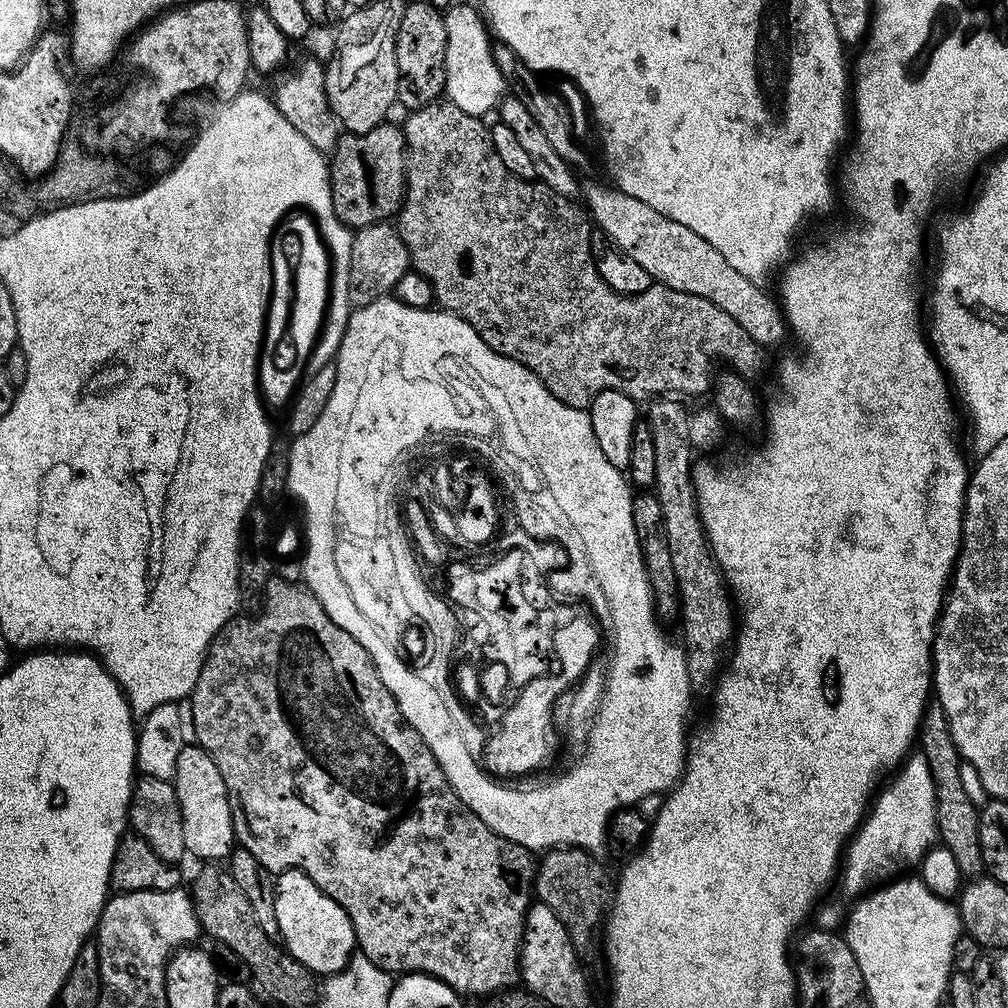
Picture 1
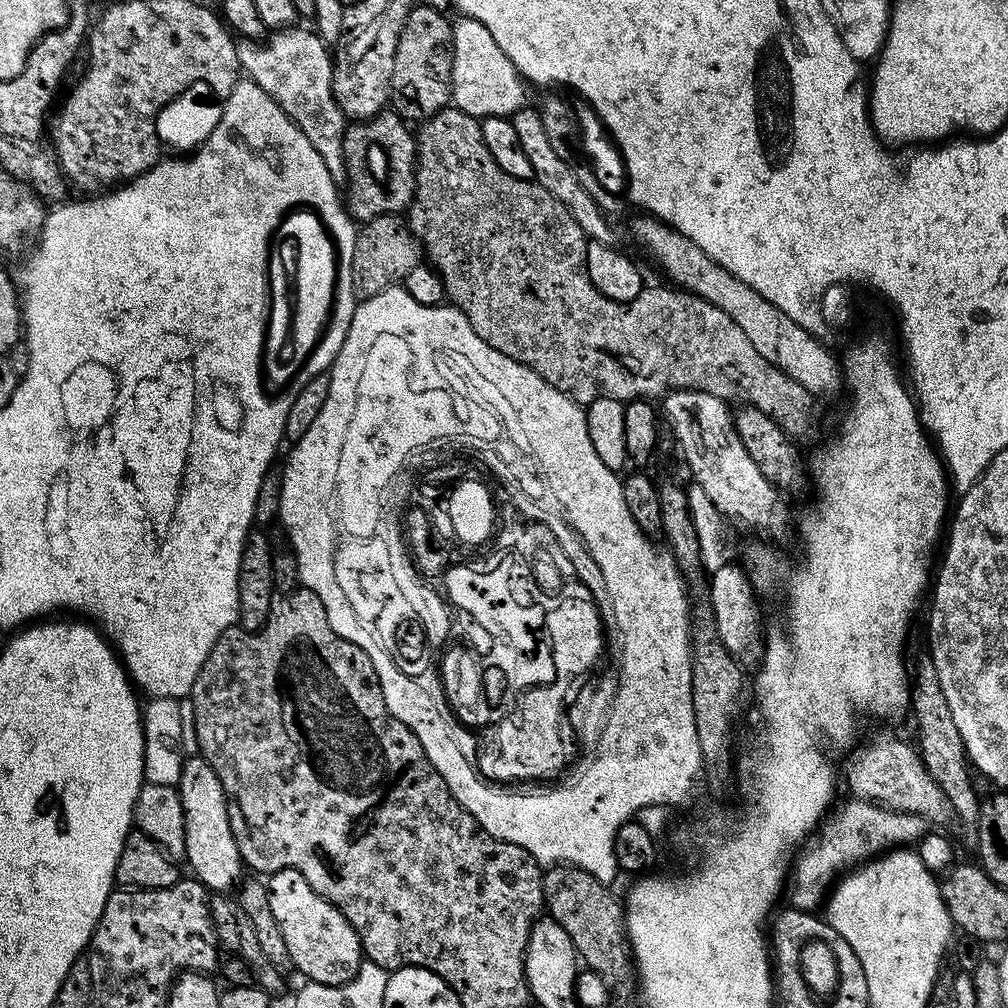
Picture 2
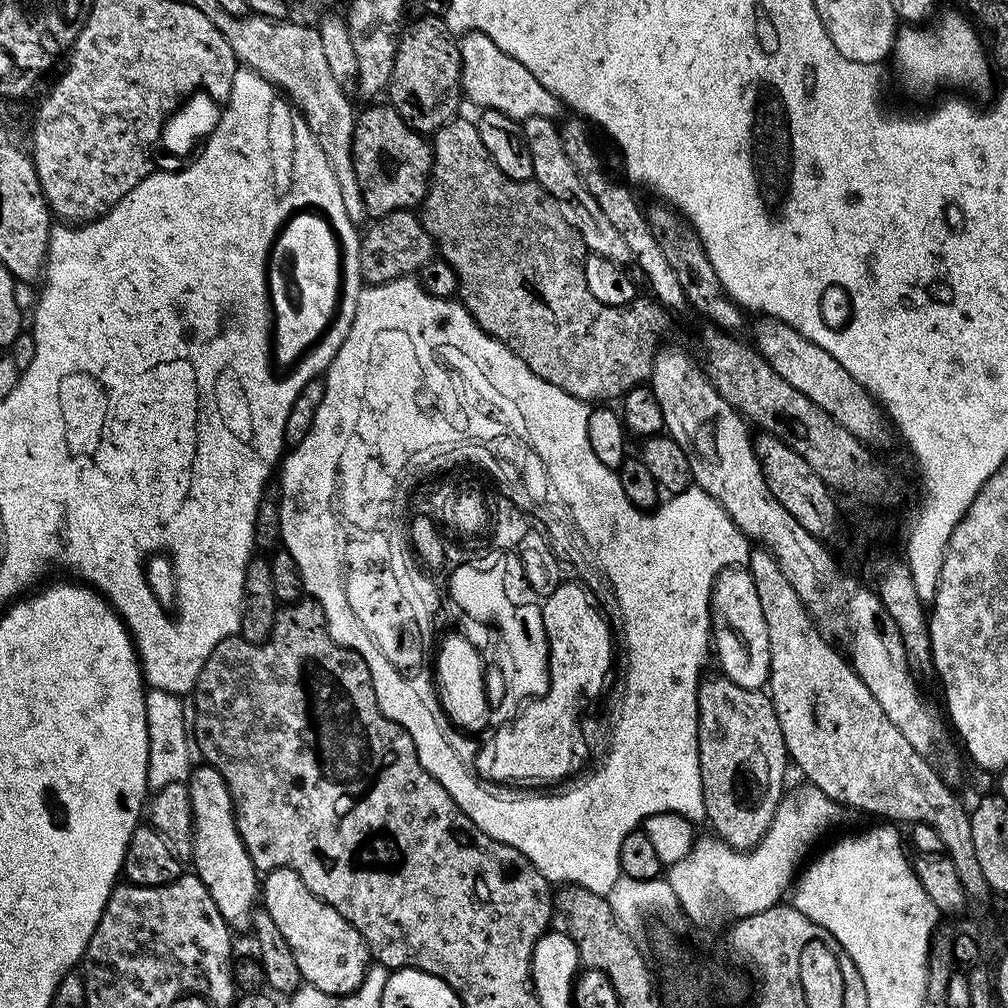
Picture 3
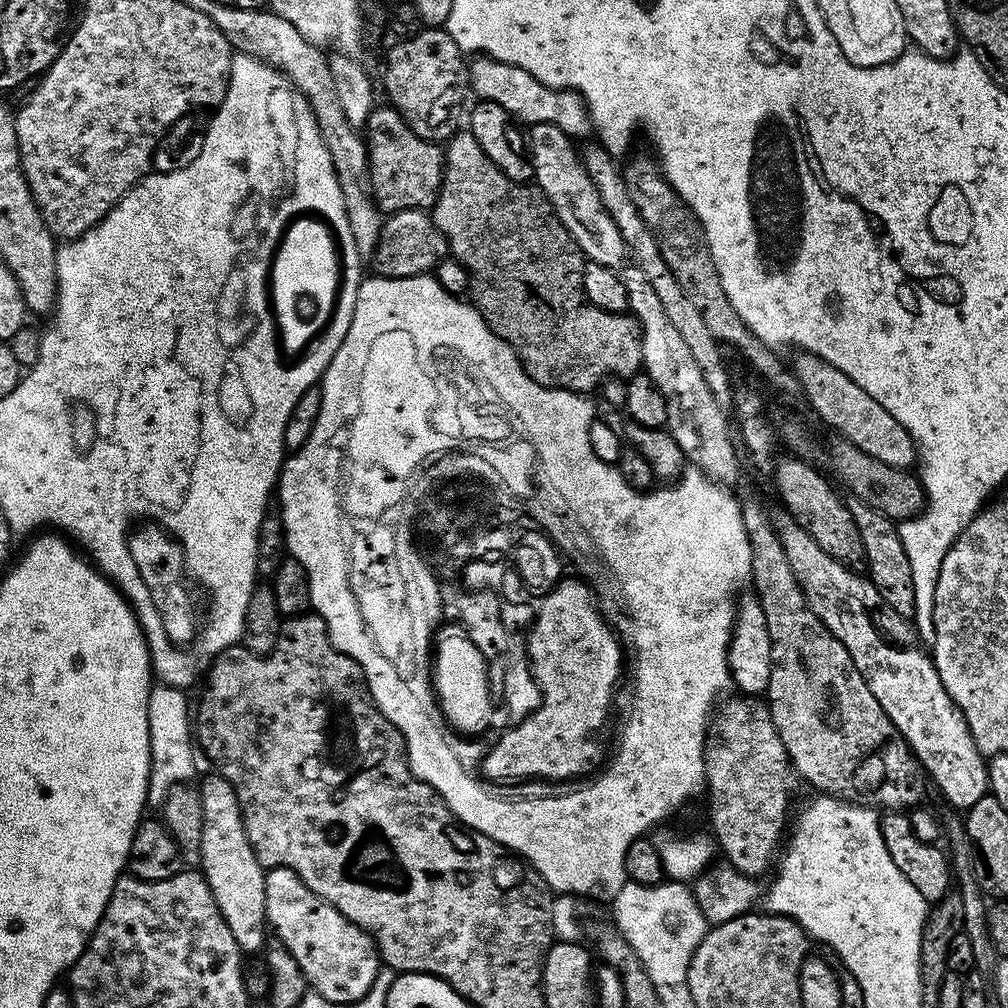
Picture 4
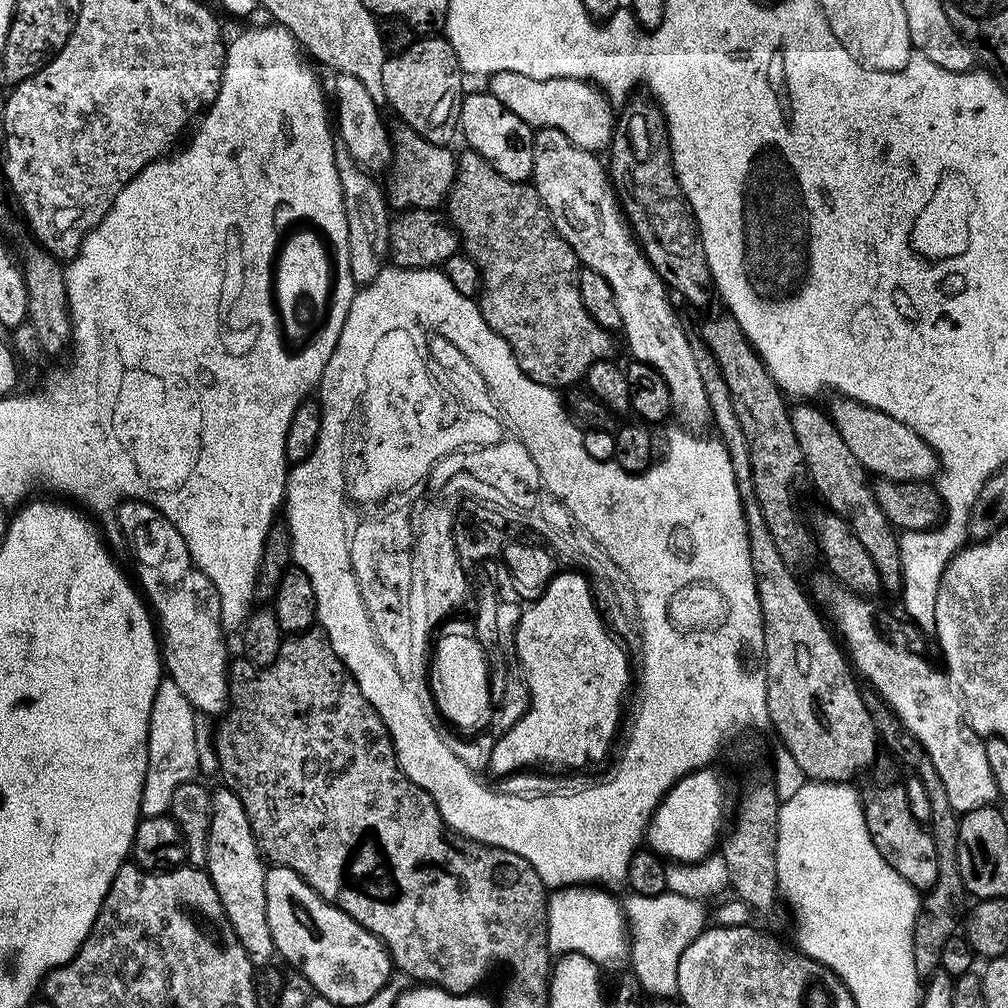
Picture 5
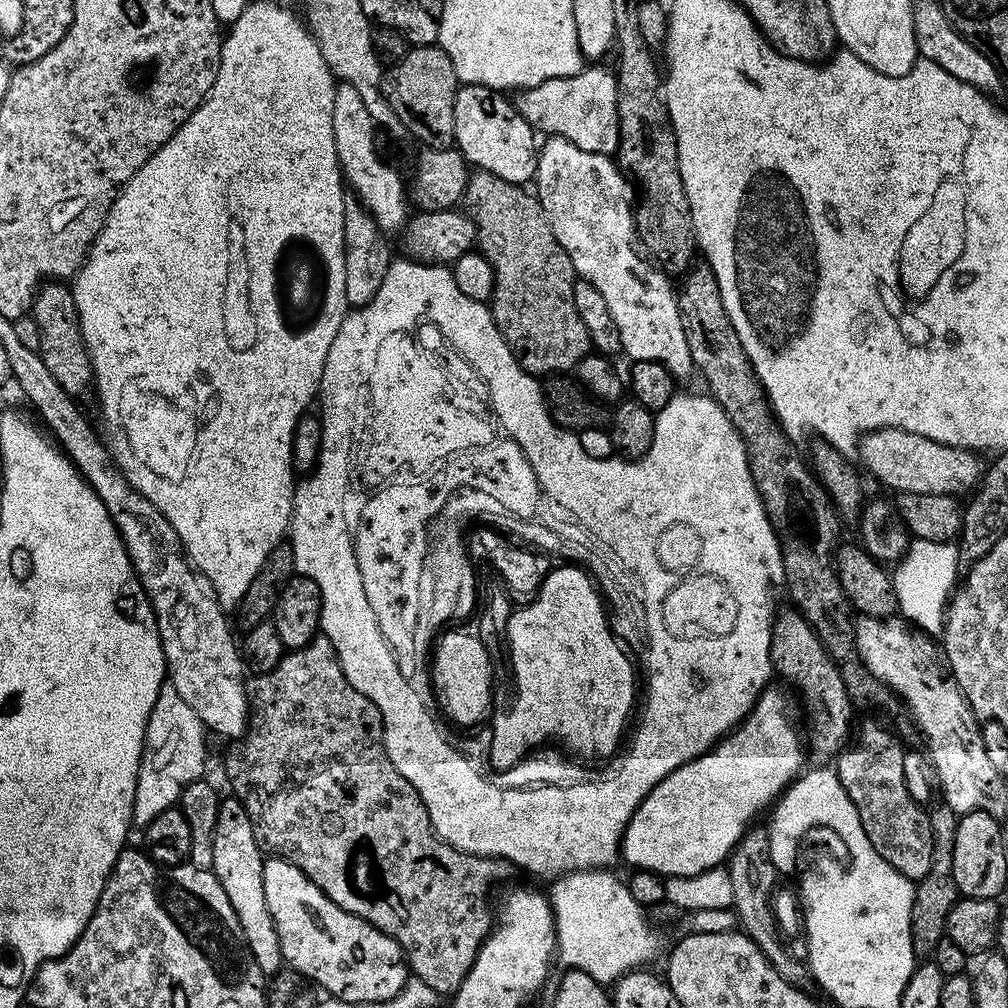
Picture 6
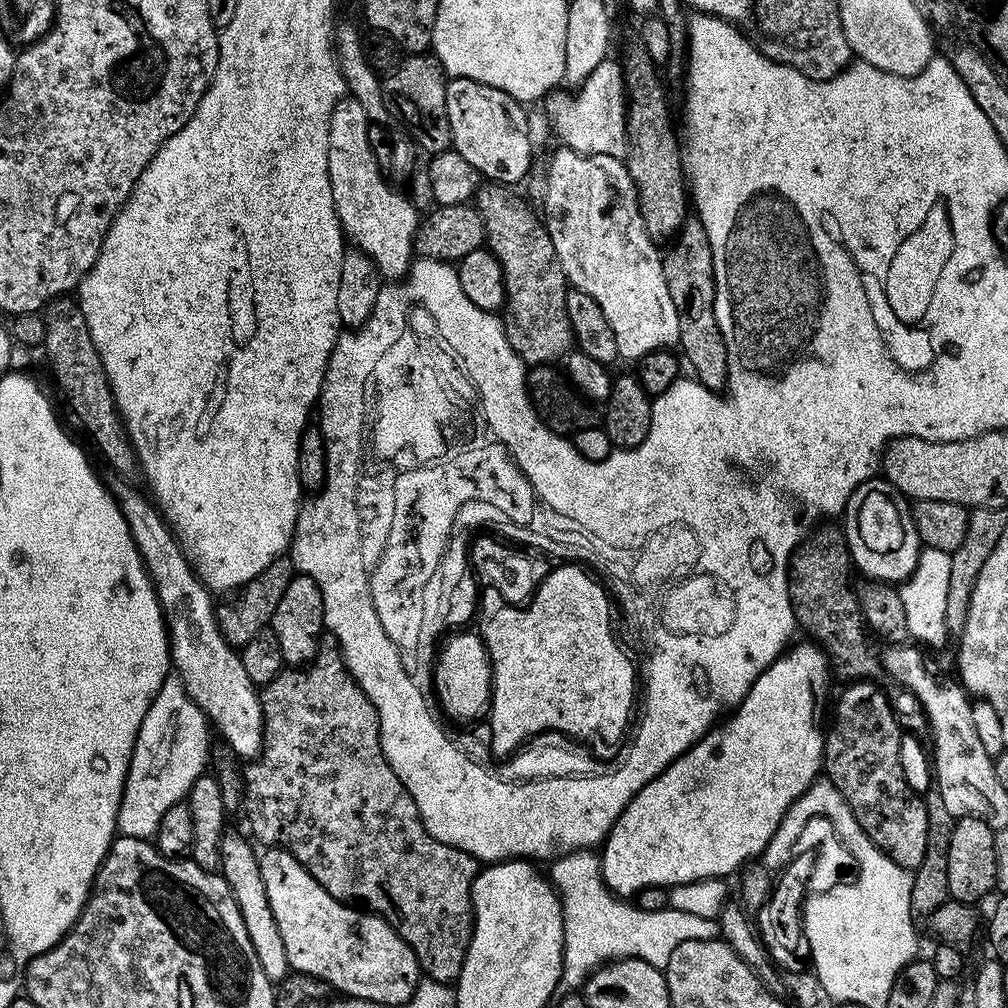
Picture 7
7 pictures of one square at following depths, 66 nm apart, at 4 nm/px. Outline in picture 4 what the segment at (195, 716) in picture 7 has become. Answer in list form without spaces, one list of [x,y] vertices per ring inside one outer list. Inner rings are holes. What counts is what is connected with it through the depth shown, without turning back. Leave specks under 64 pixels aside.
[[[157,683],[150,690],[150,702],[148,703],[148,721],[150,722],[150,778],[148,779],[148,804],[152,806],[154,806],[154,804],[156,804],[156,806],[163,805],[166,794],[170,790],[170,786],[174,786],[175,784],[182,784],[193,779],[192,771],[194,771],[196,768],[197,756],[197,753],[194,751],[194,720],[190,715],[190,708],[188,712],[188,700],[184,696],[187,696],[185,689],[175,688],[169,684]]]

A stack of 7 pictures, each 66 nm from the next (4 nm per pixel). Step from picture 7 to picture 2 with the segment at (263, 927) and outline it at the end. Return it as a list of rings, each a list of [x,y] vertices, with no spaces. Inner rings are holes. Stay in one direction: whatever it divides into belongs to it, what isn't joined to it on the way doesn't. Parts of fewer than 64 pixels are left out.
[[[199,754],[189,755],[182,766],[178,787],[186,818],[186,864],[192,867],[191,875],[213,893],[231,893],[228,891],[241,883],[242,861],[238,842],[230,830],[228,799],[218,774],[214,774],[214,766]]]

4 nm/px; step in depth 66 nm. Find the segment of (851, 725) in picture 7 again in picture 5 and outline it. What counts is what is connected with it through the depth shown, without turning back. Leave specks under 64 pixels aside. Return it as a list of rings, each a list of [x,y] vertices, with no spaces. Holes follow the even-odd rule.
[[[903,783],[880,784],[877,788],[863,789],[862,803],[866,830],[870,830],[870,838],[874,846],[878,846],[878,854],[910,882],[910,886],[917,890],[927,890],[934,886],[938,878],[938,862],[936,861],[936,844],[932,840],[932,833],[925,825],[920,824],[910,812],[907,801],[907,790]]]

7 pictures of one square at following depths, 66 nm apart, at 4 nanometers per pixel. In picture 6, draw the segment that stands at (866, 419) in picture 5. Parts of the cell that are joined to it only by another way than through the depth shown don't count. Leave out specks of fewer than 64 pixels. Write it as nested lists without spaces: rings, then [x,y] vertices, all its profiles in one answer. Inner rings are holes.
[[[874,428],[868,431],[865,431],[863,435],[859,437],[858,445],[860,444],[860,460],[862,463],[868,467],[868,472],[876,480],[881,480],[888,488],[893,488],[893,493],[899,494],[901,492],[913,492],[914,494],[946,494],[947,496],[953,494],[961,494],[969,488],[969,490],[975,489],[977,487],[978,481],[982,476],[982,464],[980,464],[975,455],[971,451],[968,451],[964,448],[951,448],[949,444],[939,444],[934,442],[930,436],[919,436],[914,434],[909,429],[906,428]]]

